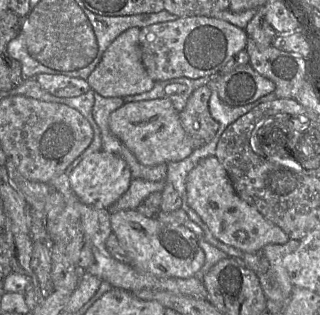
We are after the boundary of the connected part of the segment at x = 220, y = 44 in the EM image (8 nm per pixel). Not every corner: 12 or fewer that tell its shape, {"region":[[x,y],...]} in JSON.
{"region":[[206,16],[140,28],[155,82],[215,76],[245,29]]}

